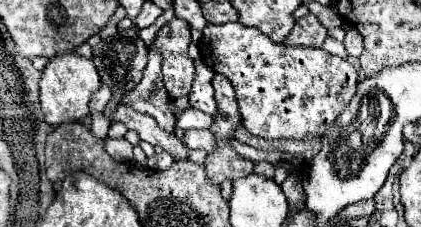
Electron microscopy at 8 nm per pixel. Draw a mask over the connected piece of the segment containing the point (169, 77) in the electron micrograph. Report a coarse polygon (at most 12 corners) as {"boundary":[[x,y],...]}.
{"boundary":[[164,24],[154,40],[164,56],[162,76],[172,100],[194,80],[190,26]]}

